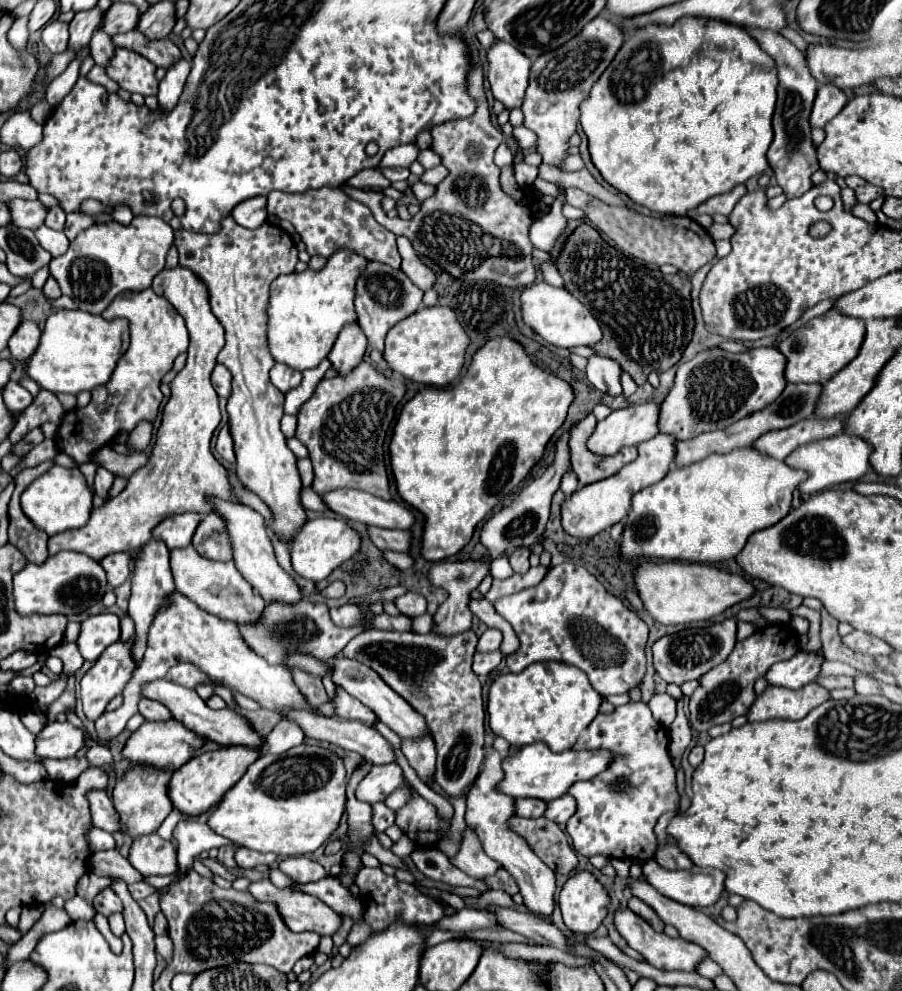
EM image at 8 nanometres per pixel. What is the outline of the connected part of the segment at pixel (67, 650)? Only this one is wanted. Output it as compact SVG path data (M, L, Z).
M66 640L60 642L60 646L52 648L52 650L50 650L50 656L58 656L58 658L64 662L64 672L66 672L68 676L72 676L72 674L74 674L76 670L80 670L82 664L84 664L84 658L82 658L78 646L72 644L72 642L66 642Z

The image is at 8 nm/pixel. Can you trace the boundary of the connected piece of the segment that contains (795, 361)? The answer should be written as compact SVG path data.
M828 310L826 314L810 320L806 326L798 328L790 338L786 338L778 350L786 356L784 378L788 384L824 384L834 374L838 374L846 364L854 360L860 352L864 340L864 320L848 318L838 314L836 310Z

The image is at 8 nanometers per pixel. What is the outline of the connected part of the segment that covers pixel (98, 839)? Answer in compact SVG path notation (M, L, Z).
M90 828L86 832L86 840L88 840L88 846L90 846L90 852L96 852L96 850L110 850L116 846L116 840L110 832L104 832L100 828Z

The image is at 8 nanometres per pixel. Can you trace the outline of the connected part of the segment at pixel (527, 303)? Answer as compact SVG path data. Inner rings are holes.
M546 282L532 284L522 292L522 318L546 342L560 348L592 346L602 340L600 322L592 316L592 312L578 298L574 298L566 288L554 288Z

